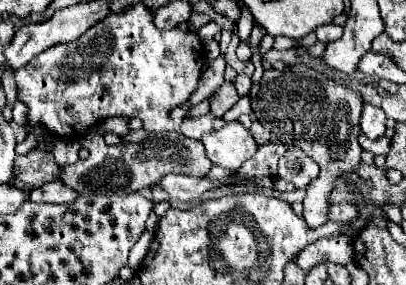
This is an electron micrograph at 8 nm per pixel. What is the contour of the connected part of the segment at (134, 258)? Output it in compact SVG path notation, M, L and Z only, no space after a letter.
M145 231L145 233L141 235L141 239L133 245L133 249L131 249L131 253L129 253L129 265L131 265L131 267L135 267L135 269L141 267L141 261L143 261L143 257L145 257L145 253L147 253L151 241L153 241L153 235L151 235L149 231Z

